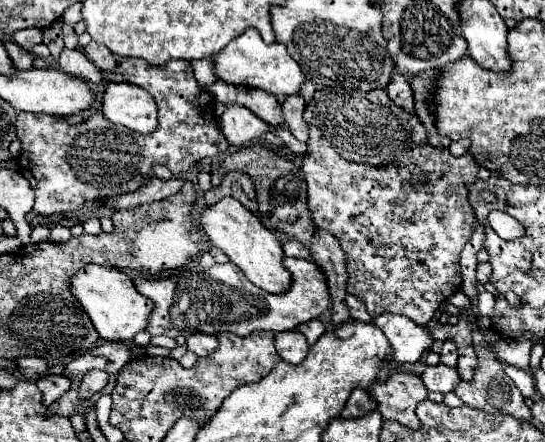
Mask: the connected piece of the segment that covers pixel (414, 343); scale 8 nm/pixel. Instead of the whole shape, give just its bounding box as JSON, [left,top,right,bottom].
[373,313,433,363]

